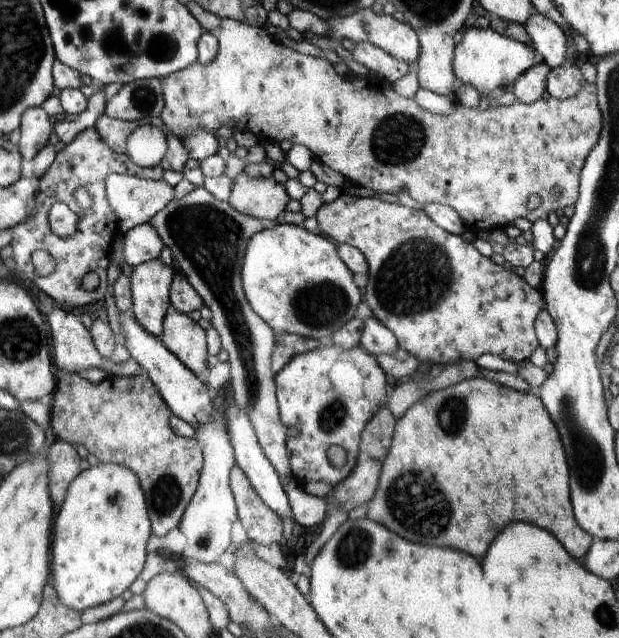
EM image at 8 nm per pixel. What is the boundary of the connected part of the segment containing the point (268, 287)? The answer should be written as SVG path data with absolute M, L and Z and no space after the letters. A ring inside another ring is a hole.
M276 224L253 235L247 243L241 282L250 307L274 331L296 333L323 342L328 342L335 331L354 318L354 312L362 301L360 290L354 284L353 273L340 259L334 243L298 225Z

